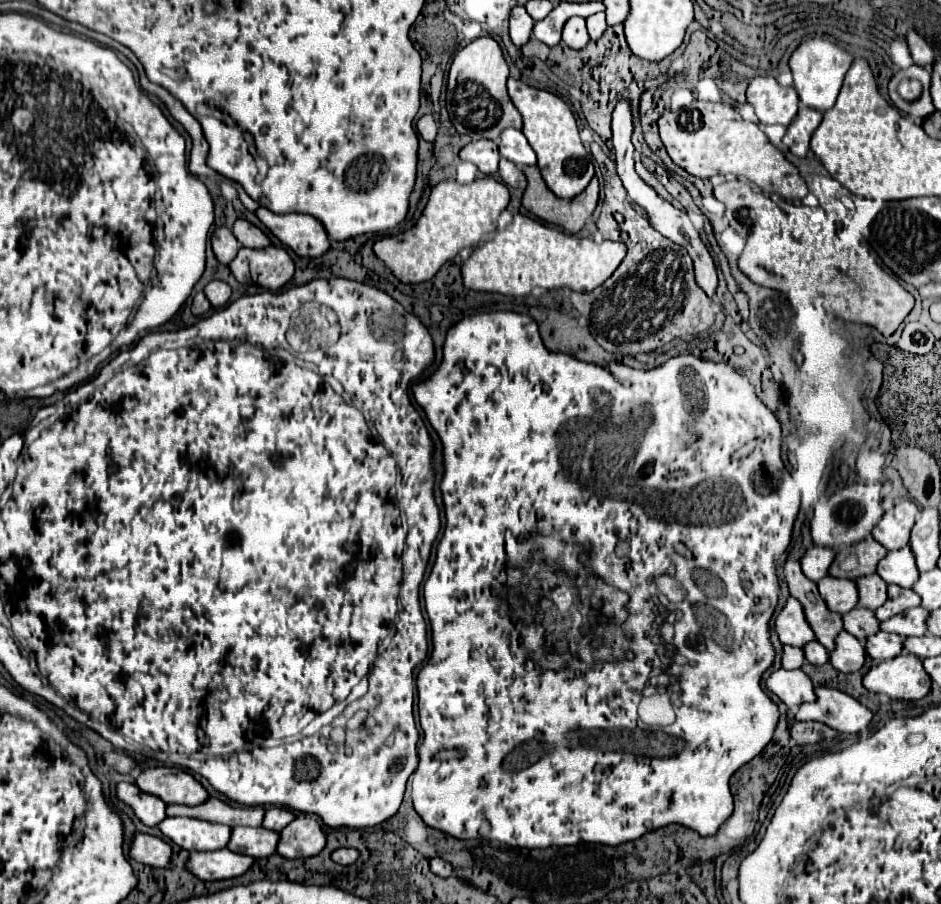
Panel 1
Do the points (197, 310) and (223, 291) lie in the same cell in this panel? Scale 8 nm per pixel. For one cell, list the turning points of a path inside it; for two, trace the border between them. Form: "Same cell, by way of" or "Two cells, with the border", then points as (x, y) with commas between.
Two cells, with the border (204, 291), (204, 294), (206, 294), (206, 298), (210, 300), (210, 304), (213, 306), (213, 310)

